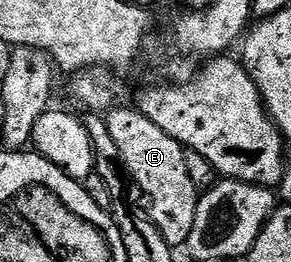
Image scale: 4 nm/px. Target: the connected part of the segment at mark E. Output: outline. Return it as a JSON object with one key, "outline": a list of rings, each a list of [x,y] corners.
{"outline":[[[114,108],[108,114],[107,120],[111,139],[115,139],[115,147],[119,147],[119,155],[123,155],[123,163],[127,163],[134,185],[146,198],[173,193],[173,221],[162,220],[161,233],[169,238],[170,242],[188,242],[189,233],[195,223],[195,215],[198,213],[199,189],[191,179],[191,175],[187,175],[186,150],[174,137],[155,127],[155,123],[151,123],[151,119],[147,119],[136,108],[121,108]]]}

